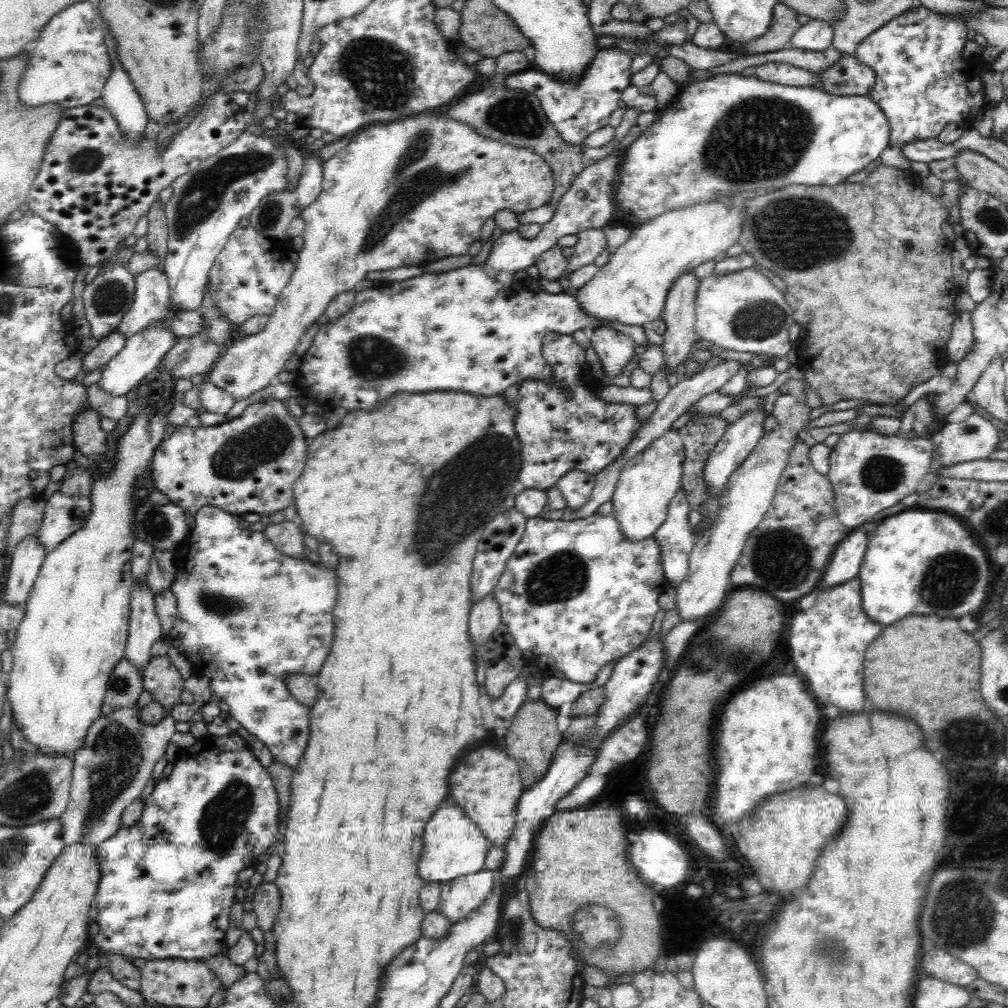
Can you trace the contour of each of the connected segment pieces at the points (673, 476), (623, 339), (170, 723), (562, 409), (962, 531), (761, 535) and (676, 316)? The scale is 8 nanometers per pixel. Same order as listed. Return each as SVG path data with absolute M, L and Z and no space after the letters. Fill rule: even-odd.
M671 429L622 467L616 489L610 498L610 514L618 521L618 529L628 541L645 541L666 520L669 502L681 486L684 459L685 447L680 432Z
M602 327L589 335L591 346L607 378L614 379L629 362L636 360L635 342L628 335L610 327Z
M137 702L132 706L118 706L109 714L100 714L94 718L90 728L86 730L82 746L73 753L73 777L69 792L68 806L61 816L62 840L65 846L70 846L76 842L86 842L90 844L100 844L114 836L120 828L120 818L123 810L130 806L134 799L140 797L146 783L152 779L152 770L160 758L166 754L167 746L171 742L172 736L176 734L176 719L168 715L165 719L149 724L141 721L139 714L141 708Z
M546 334L541 351L550 365L550 380L526 379L518 384L514 431L520 446L518 482L523 489L546 491L555 487L569 470L581 470L593 475L604 470L610 462L622 455L640 429L641 422L634 418L637 406L627 403L608 404L598 398L598 382L591 374L585 351L574 341L573 335Z
M902 510L885 518L870 534L861 564L862 606L868 618L888 626L908 614L977 615L986 602L992 556L974 542L972 533L954 516L930 510Z
M799 438L792 444L789 458L779 479L777 492L770 508L764 514L762 522L750 530L738 561L734 562L730 570L730 581L735 589L752 588L768 593L779 601L800 599L818 587L826 565L829 564L835 548L851 531L846 528L835 513L834 488L826 474L820 474L810 460L810 450Z
M689 272L683 274L674 281L672 288L670 288L669 293L665 298L665 307L661 318L665 322L666 330L663 334L663 356L659 371L664 372L666 380L668 380L668 376L672 373L678 374L678 366L682 366L684 360L690 357L692 347L699 340L695 331L695 322L697 319L695 300L698 287L698 279L694 277L693 272Z

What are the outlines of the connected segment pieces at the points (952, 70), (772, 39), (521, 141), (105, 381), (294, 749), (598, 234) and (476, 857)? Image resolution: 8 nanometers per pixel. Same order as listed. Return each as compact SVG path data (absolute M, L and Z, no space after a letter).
M918 4L913 10L892 18L858 43L852 55L858 63L868 66L875 73L875 84L868 97L882 109L890 125L890 146L900 146L918 138L936 138L948 122L956 122L962 129L972 127L980 110L988 108L984 104L981 78L974 78L977 59L964 59L960 55L967 41L966 34L966 27L958 18L945 16L944 13L936 14Z
M778 2L774 6L773 22L768 32L763 37L745 42L742 46L744 54L762 54L788 46L794 32L802 26L798 17L799 15L792 8Z
M507 86L504 88L490 88L490 90L482 90L468 95L456 105L440 112L440 117L454 119L462 125L468 125L482 137L490 138L504 145L530 149L540 155L550 165L552 177L554 177L553 193L547 202L550 206L558 204L558 200L554 200L554 198L558 196L556 190L558 190L558 182L560 182L562 176L564 176L564 188L568 190L571 182L574 182L574 178L582 170L610 156L617 149L620 142L613 138L598 148L589 148L584 143L574 146L566 145L558 137L556 129L552 129L550 121L546 119L538 97L526 91L510 89Z
M152 327L125 339L122 350L113 356L102 368L98 386L112 396L124 396L156 368L162 354L174 344L174 335L164 327Z
M203 506L194 517L194 526L190 536L177 548L174 553L175 566L177 568L176 578L169 586L177 600L177 620L172 628L167 631L168 642L177 648L193 666L193 672L198 677L205 676L210 679L211 688L214 690L214 698L222 699L229 706L229 715L240 723L250 735L256 736L266 746L271 754L272 763L288 765L290 769L300 764L302 755L305 753L309 743L310 729L310 707L298 703L294 696L290 695L288 687L284 684L286 674L310 674L316 676L324 664L324 660L330 654L331 646L335 637L335 622L333 610L337 601L338 575L335 570L323 566L315 566L308 560L294 559L281 554L276 547L265 538L263 531L251 531L242 528L238 516L230 514L215 506Z
M588 229L578 234L578 242L574 245L574 253L567 258L564 273L568 277L579 268L592 264L598 254L607 248L607 241L602 229Z
M460 805L438 808L422 834L418 874L425 882L444 883L484 869L489 840Z

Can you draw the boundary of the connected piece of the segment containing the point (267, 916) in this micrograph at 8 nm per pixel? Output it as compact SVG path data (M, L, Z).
M263 881L254 894L253 904L257 928L264 932L272 930L281 906L280 893L275 883Z

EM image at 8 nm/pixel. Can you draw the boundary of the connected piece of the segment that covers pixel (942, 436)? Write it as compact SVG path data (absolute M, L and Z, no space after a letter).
M978 413L962 422L946 422L936 440L936 458L943 466L988 460L1000 444L996 426Z

